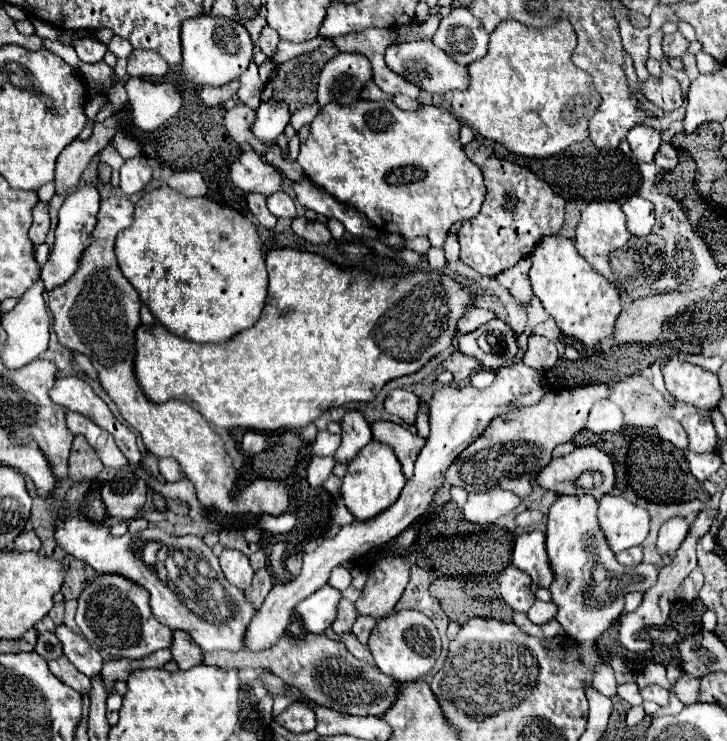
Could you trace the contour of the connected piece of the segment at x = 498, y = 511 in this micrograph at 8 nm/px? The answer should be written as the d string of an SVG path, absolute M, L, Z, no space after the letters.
M489 490L481 494L469 494L463 514L473 524L493 524L497 518L507 516L521 504L521 498L507 490Z

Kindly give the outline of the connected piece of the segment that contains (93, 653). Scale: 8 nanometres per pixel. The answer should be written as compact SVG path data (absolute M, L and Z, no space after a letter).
M65 624L57 626L55 634L61 640L63 654L71 660L71 664L79 672L83 672L85 676L97 676L101 672L101 664L103 664L101 654L81 634L73 632Z

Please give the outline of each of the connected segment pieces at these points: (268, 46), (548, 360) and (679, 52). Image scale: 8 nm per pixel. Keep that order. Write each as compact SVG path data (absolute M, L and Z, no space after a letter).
M263 26L263 32L261 32L259 42L257 42L257 46L261 48L261 52L265 52L271 58L275 54L277 44L279 44L279 34L271 26Z
M529 336L529 348L523 362L535 370L549 370L557 362L557 346L543 336Z
M675 32L675 34L669 34L669 36L663 38L663 52L665 52L667 58L683 56L687 46L689 46L689 42L681 36L681 32Z

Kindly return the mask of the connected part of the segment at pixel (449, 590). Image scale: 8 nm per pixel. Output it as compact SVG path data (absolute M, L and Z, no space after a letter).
M495 576L481 578L439 578L429 586L429 592L441 602L443 612L457 624L465 624L467 620L479 618L495 618L501 622L513 622L513 610L499 596L499 582Z

